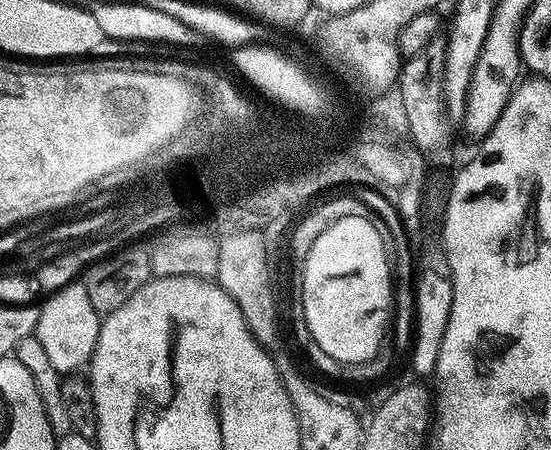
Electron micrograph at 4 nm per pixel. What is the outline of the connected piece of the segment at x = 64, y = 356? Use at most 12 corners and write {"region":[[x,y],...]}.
{"region":[[83,282],[39,304],[35,337],[59,373],[91,360],[102,316]]}

